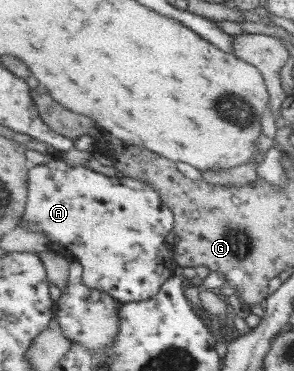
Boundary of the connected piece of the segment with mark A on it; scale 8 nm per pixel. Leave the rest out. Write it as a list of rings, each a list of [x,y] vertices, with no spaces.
[[[58,154],[44,155],[43,164],[30,166],[29,195],[22,226],[42,231],[50,241],[70,248],[82,263],[84,284],[92,290],[110,294],[122,303],[145,301],[156,296],[170,278],[170,258],[172,274],[180,268],[179,262],[174,262],[174,256],[170,256],[174,254],[174,245],[166,240],[174,228],[174,211],[166,206],[160,191],[140,179],[105,176],[84,163],[71,166]]]

